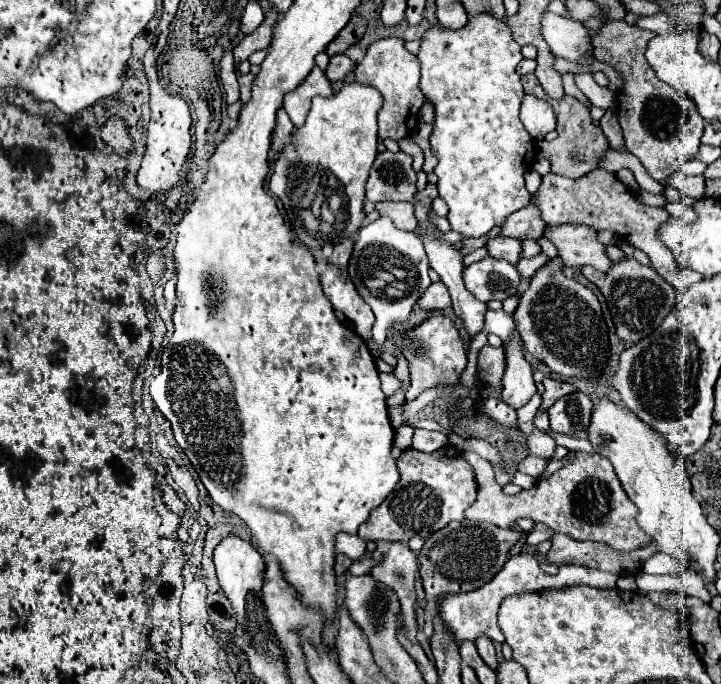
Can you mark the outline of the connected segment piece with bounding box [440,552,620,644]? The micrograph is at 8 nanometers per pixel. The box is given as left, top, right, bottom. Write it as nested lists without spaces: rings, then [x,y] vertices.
[[[520,552],[518,556],[512,556],[504,564],[504,568],[492,578],[492,582],[484,584],[482,588],[478,588],[474,592],[452,594],[452,596],[442,598],[440,600],[440,618],[450,628],[450,632],[454,634],[454,639],[458,644],[466,640],[475,642],[480,636],[488,636],[490,640],[502,644],[504,636],[498,628],[496,616],[498,616],[498,606],[506,596],[536,592],[536,590],[544,590],[544,588],[566,588],[566,586],[574,586],[574,584],[588,584],[588,586],[594,586],[594,588],[616,588],[618,578],[620,576],[614,576],[614,572],[600,572],[596,568],[584,568],[584,566],[576,566],[576,564],[560,566],[558,574],[550,576],[540,568],[536,554]]]

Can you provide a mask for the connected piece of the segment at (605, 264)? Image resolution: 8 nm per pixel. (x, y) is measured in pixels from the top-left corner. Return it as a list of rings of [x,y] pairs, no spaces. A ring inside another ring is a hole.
[[[560,224],[548,226],[544,238],[550,240],[562,258],[564,266],[582,268],[594,266],[598,270],[608,270],[612,266],[610,258],[604,254],[604,244],[596,240],[596,230],[582,224]]]

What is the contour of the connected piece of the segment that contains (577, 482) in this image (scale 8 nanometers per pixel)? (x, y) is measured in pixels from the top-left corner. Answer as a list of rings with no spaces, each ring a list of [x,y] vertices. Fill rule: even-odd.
[[[464,452],[468,464],[474,468],[478,482],[478,500],[464,516],[468,520],[490,522],[500,528],[510,528],[518,518],[530,518],[544,522],[552,530],[566,534],[574,540],[590,540],[608,544],[614,550],[636,550],[650,544],[648,534],[636,524],[636,504],[632,504],[612,468],[612,462],[596,454],[580,454],[572,464],[540,480],[530,490],[522,490],[518,496],[506,496],[492,476],[492,464],[474,452]]]

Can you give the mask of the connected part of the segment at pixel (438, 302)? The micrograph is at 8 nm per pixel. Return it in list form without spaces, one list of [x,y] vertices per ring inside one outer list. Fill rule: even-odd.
[[[432,282],[428,290],[418,300],[418,306],[424,310],[442,310],[450,306],[450,294],[442,282]]]

